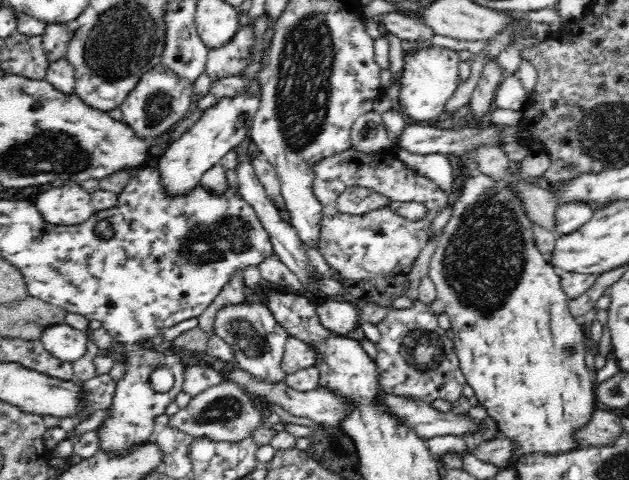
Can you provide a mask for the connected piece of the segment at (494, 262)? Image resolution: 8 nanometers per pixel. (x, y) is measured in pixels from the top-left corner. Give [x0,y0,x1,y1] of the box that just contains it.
[428,172,598,457]

